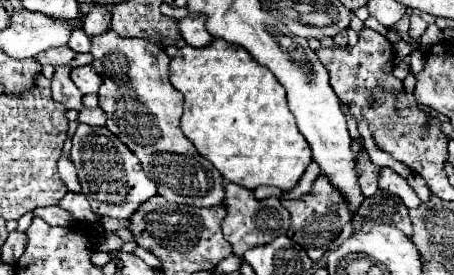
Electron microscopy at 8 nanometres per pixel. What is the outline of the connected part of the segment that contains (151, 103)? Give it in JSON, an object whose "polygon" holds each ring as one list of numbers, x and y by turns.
{"polygon":[[107,31,91,39,93,67,103,77,99,89,99,107,107,113,107,129,115,133,141,161,149,179,157,183,159,195,171,203,193,205,193,207,215,207,225,199,223,175,205,157,193,149,193,141,181,133,180,119,183,113,181,93,169,83,169,63,171,59,163,49,145,39,123,39,115,31]]}

